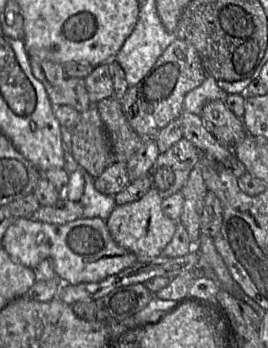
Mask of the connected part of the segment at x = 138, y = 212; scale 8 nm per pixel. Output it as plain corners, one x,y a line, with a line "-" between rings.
150,188
141,199
116,205
106,220
106,225
114,241
135,254
137,262
146,262
161,256
176,231
176,221
165,215
162,201
158,192

